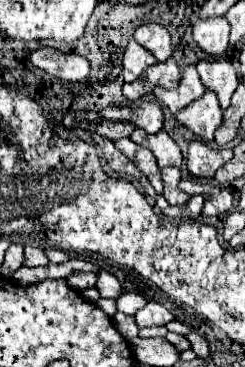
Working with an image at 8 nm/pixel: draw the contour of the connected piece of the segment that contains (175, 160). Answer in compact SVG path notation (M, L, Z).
M134 129L130 139L134 143L138 143L140 147L150 149L154 153L160 169L164 169L164 167L180 167L182 165L182 151L166 131L160 131L156 135L148 135L148 133L140 131L140 129Z

